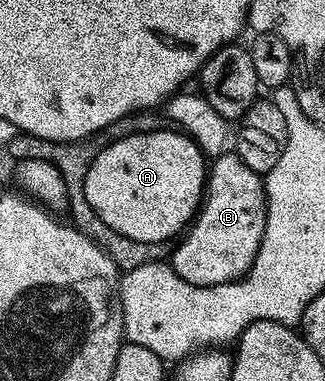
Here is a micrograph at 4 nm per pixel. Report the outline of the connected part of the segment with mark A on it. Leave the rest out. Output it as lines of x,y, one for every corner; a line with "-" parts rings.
178,130
141,132
125,136
123,140
114,140
108,147
102,148
100,154
96,154
86,175
86,204
124,239
135,240
138,244
158,244
161,240
173,241
195,219
207,183
207,157
202,155
189,136

